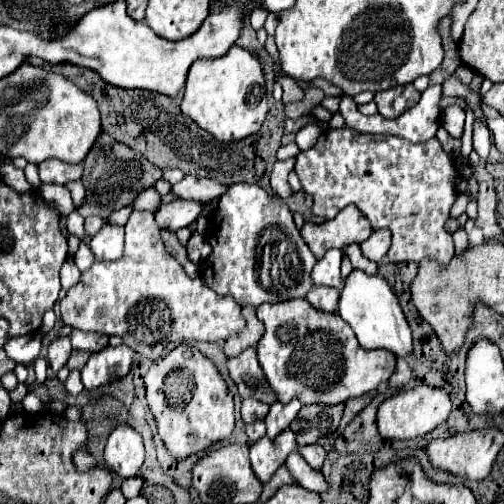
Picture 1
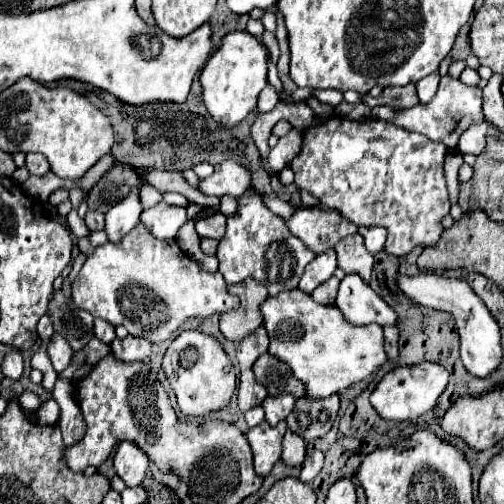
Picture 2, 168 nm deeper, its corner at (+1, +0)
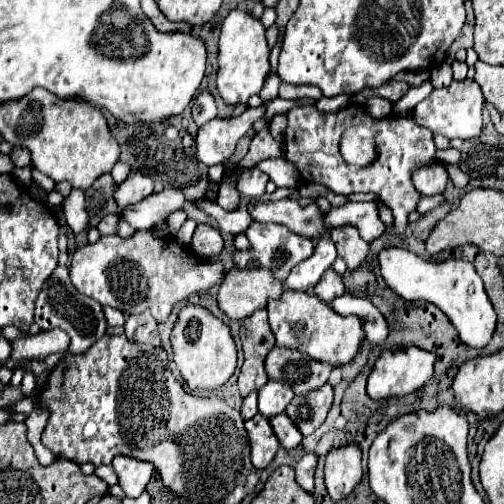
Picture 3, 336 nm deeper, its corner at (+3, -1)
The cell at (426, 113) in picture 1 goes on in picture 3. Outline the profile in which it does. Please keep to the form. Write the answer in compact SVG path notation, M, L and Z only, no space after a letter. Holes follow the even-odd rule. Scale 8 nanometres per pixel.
M453 81L449 87L435 89L425 101L413 109L413 121L421 127L427 127L431 133L439 133L445 139L473 139L481 133L483 127L483 95L481 87L475 81Z

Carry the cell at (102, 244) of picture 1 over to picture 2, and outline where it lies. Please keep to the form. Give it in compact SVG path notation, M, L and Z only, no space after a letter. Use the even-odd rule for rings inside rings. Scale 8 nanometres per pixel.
M139 188L129 190L129 194L107 212L105 230L109 234L109 242L119 242L127 232L131 232L131 228L139 224L139 216L143 212L139 192Z

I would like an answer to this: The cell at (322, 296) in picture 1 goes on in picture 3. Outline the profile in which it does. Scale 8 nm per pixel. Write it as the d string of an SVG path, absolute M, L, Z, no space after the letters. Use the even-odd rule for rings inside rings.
M333 269L325 271L323 277L319 279L319 283L315 285L315 295L325 303L331 303L335 297L339 297L343 293L345 293L345 285L341 281L341 275L337 275Z

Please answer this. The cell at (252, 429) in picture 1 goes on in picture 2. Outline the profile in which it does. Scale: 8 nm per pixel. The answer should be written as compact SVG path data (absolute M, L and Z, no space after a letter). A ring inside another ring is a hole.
M253 406L253 408L249 408L249 410L245 412L245 420L247 420L249 428L253 428L253 426L261 424L261 422L265 420L265 414L263 414L263 408L261 408L261 406Z

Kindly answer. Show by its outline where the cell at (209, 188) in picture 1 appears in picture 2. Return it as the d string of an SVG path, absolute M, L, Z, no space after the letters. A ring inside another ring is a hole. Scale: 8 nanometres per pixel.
M225 160L215 166L213 176L205 178L199 184L199 188L205 194L213 194L213 196L229 194L233 198L239 198L251 188L251 172L233 160Z

